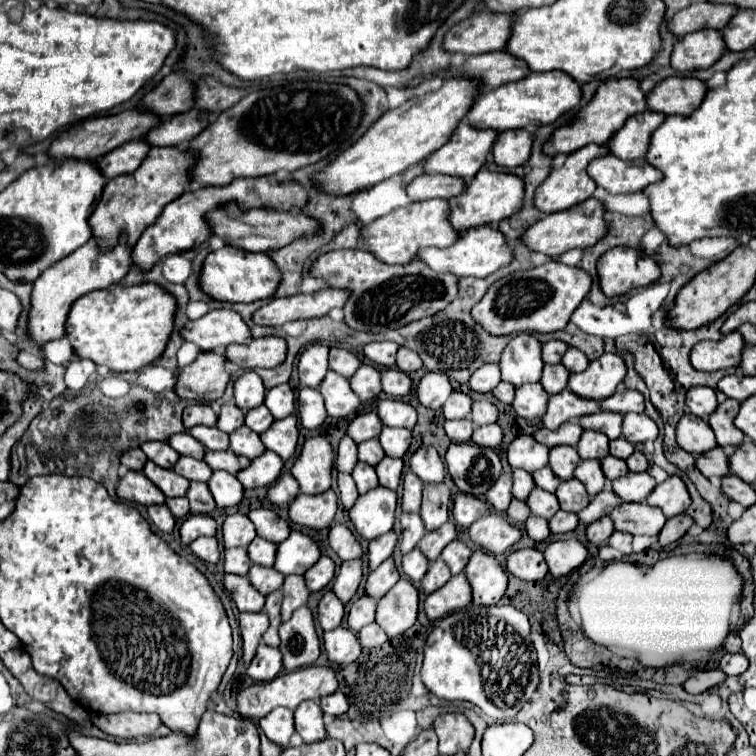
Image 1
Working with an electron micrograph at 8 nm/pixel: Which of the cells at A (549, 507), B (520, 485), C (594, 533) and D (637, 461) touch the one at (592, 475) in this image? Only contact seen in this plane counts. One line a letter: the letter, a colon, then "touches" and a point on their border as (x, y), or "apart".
A: apart
B: apart
C: apart
D: apart

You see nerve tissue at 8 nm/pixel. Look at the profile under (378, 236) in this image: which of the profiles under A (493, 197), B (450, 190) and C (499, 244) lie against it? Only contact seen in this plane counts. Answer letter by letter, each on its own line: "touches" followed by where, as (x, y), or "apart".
A: touches (448, 219)
B: touches (429, 198)
C: touches (437, 247)

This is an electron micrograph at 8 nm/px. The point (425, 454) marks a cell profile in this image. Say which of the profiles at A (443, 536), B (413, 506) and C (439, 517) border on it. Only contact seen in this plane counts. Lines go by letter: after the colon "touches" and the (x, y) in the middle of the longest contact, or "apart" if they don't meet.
A: apart
B: touches (416, 476)
C: touches (434, 482)

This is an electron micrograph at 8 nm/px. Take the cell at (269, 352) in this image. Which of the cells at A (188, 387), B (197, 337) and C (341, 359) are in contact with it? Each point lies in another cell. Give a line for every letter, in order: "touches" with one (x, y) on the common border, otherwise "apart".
A: touches (226, 358)
B: touches (236, 343)
C: apart

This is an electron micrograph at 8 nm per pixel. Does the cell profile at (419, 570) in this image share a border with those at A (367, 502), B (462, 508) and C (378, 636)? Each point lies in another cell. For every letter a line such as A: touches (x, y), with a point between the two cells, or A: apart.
A: apart
B: apart
C: apart

